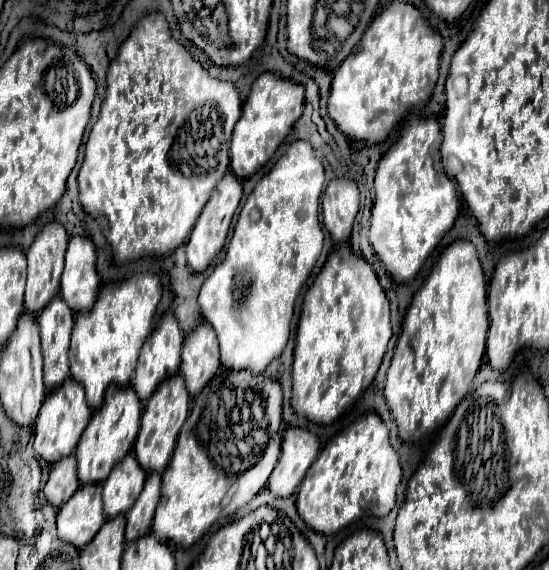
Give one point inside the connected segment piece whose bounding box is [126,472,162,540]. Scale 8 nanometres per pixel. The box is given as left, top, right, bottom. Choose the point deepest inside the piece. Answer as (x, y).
(139, 519)

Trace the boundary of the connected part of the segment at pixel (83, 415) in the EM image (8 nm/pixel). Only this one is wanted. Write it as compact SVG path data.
M68 378L60 388L54 388L52 392L48 392L40 408L40 416L36 418L36 424L34 424L34 452L50 464L54 464L64 456L70 456L84 428L88 426L90 416L92 416L92 408L88 408L88 402L84 400L84 386Z

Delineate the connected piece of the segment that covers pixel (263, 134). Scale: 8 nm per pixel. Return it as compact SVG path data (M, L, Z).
M272 72L258 76L250 88L250 94L242 106L242 116L234 126L230 142L230 166L232 172L242 180L252 176L260 166L264 166L294 124L300 120L304 110L304 86L280 78Z

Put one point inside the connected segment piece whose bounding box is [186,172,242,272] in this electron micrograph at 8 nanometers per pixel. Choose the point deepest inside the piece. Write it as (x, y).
(209, 233)

